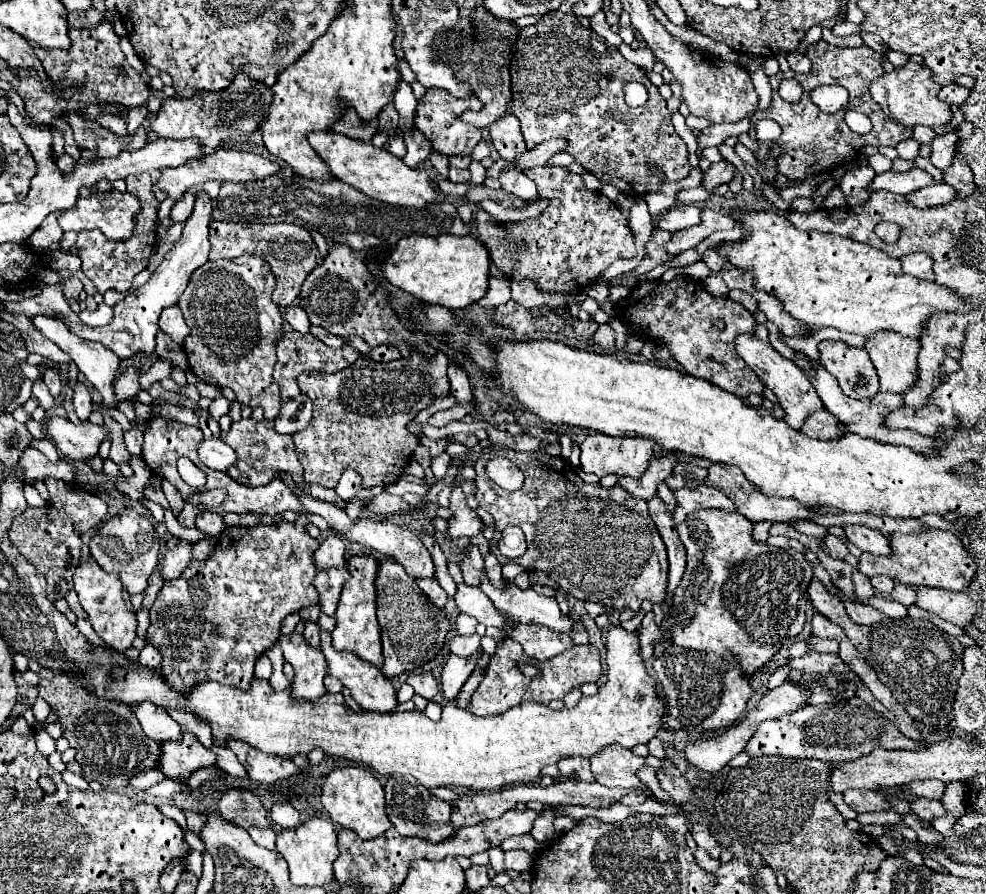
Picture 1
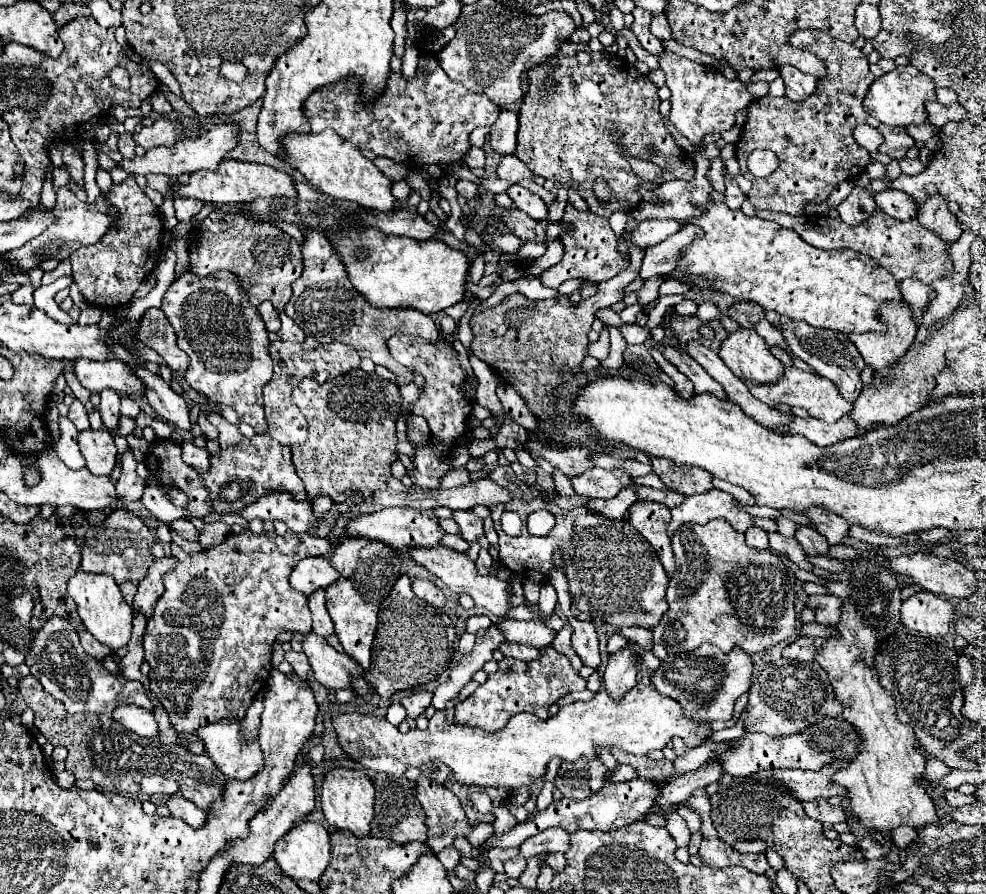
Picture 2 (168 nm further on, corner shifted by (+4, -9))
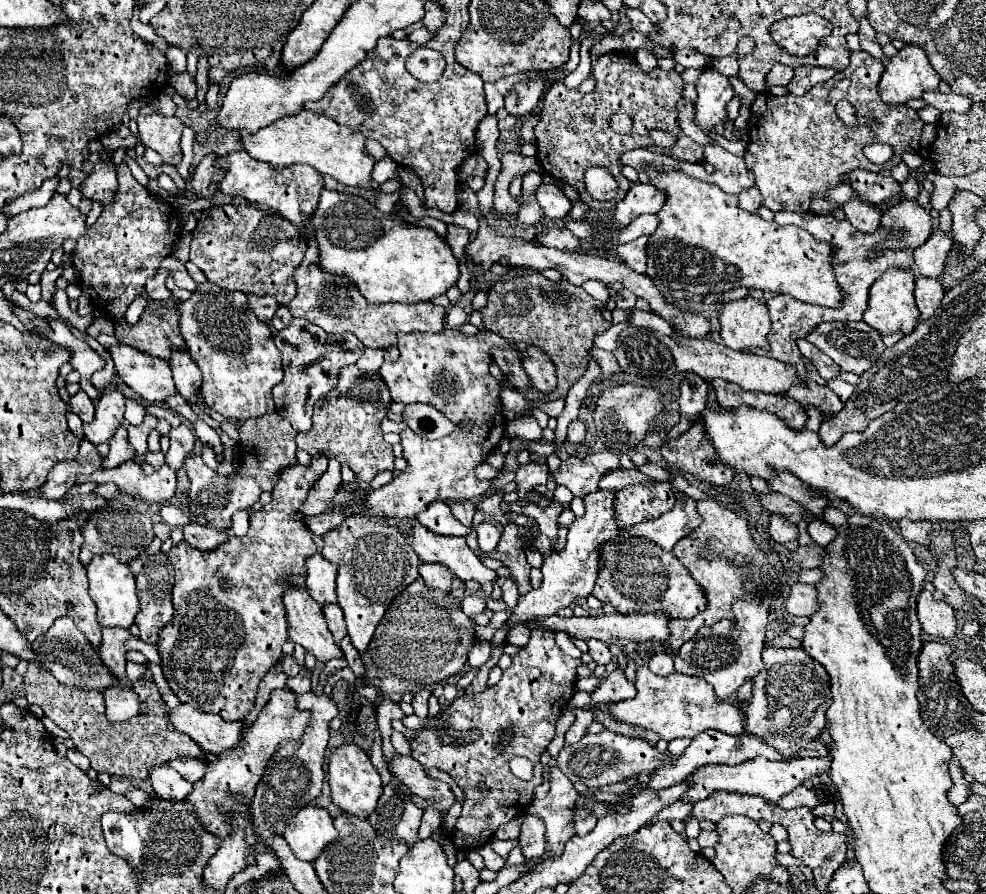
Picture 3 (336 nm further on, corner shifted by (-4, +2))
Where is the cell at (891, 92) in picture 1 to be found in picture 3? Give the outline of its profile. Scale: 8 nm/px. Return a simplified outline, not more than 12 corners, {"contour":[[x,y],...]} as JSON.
{"contour":[[920,45],[888,61],[878,93],[898,105],[938,91],[940,77]]}

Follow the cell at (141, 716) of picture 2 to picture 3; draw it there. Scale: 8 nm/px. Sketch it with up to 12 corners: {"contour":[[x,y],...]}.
{"contour":[[132,689],[104,691],[108,721],[122,723],[140,711]]}

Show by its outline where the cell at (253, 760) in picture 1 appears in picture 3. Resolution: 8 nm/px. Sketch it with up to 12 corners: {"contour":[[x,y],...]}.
{"contour":[[184,703],[166,707],[180,733],[210,755],[236,747],[240,721],[224,721]]}

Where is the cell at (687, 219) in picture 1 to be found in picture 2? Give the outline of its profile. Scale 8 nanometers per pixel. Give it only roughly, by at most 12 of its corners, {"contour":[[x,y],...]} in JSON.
{"contour":[[646,220],[632,230],[642,248],[664,242],[680,232],[676,220]]}

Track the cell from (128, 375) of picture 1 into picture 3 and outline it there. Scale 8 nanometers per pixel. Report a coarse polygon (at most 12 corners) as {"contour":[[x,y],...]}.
{"contour":[[104,391],[84,437],[98,445],[124,419],[124,395]]}

